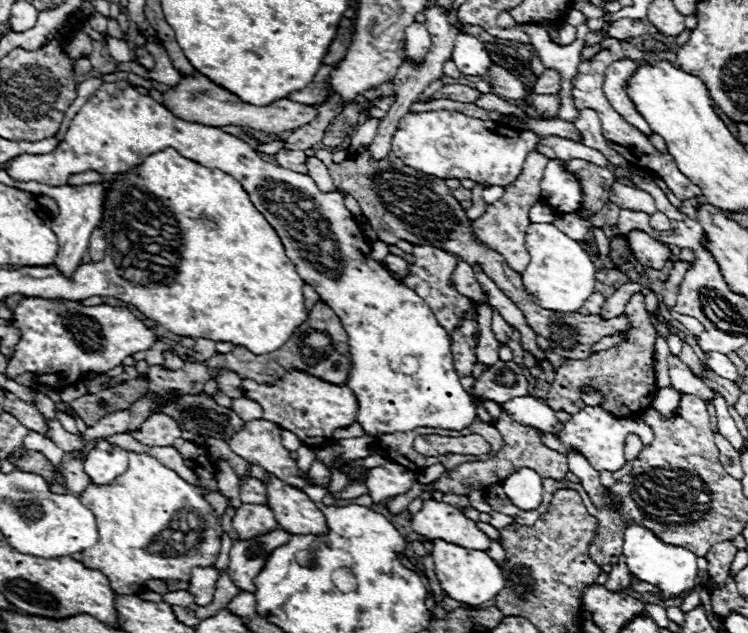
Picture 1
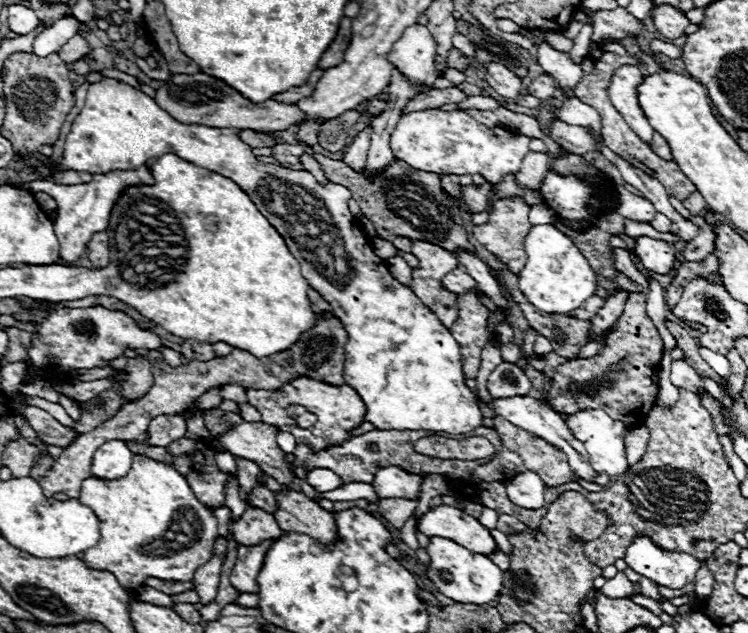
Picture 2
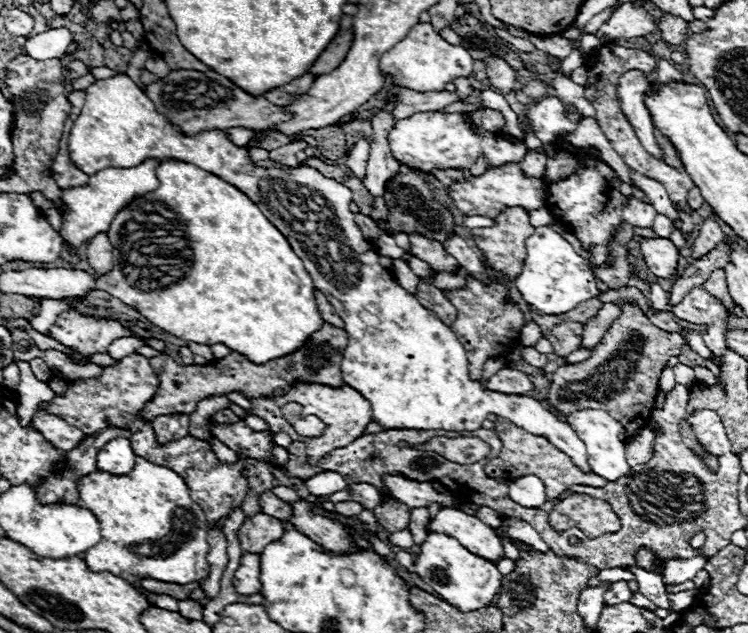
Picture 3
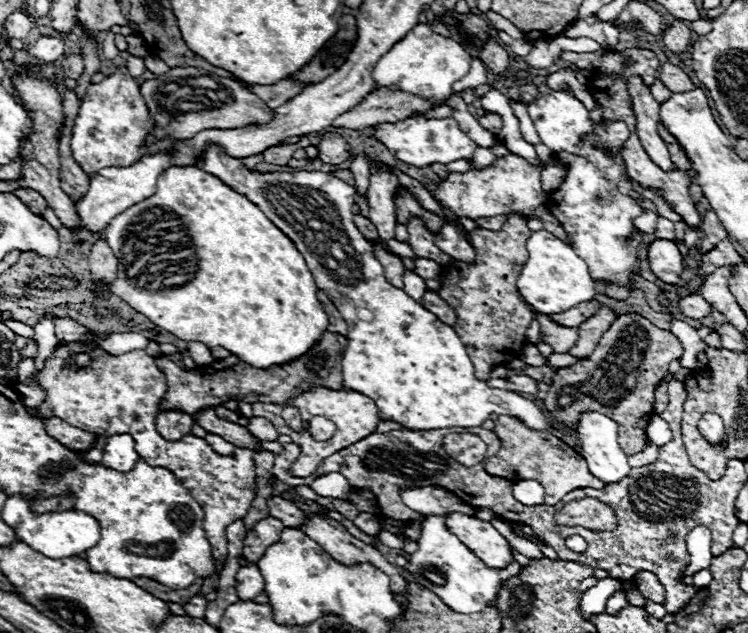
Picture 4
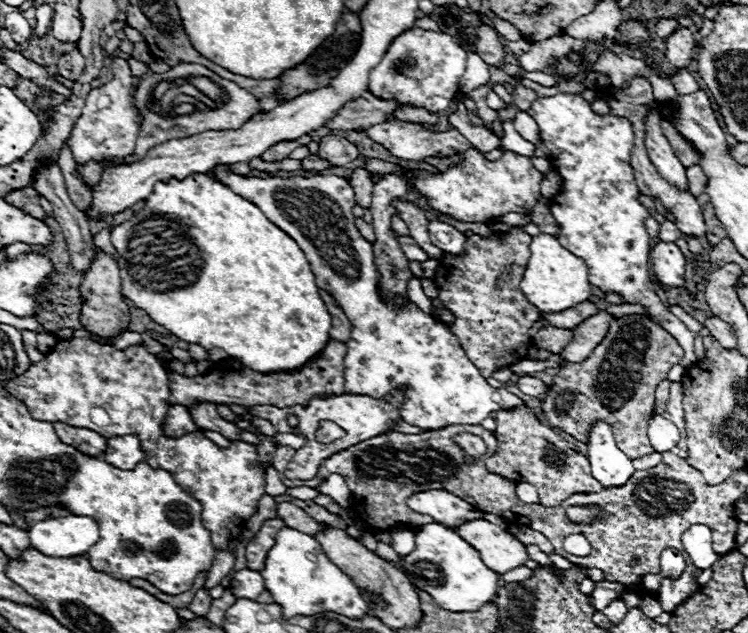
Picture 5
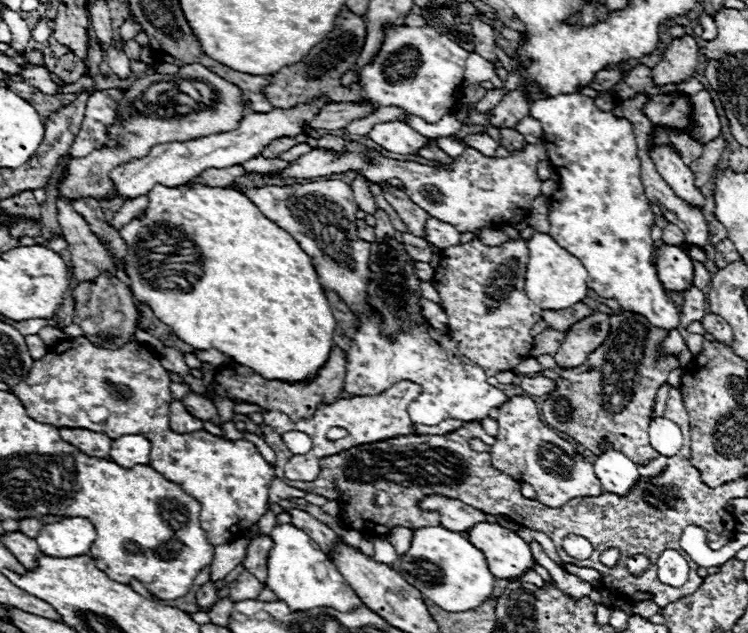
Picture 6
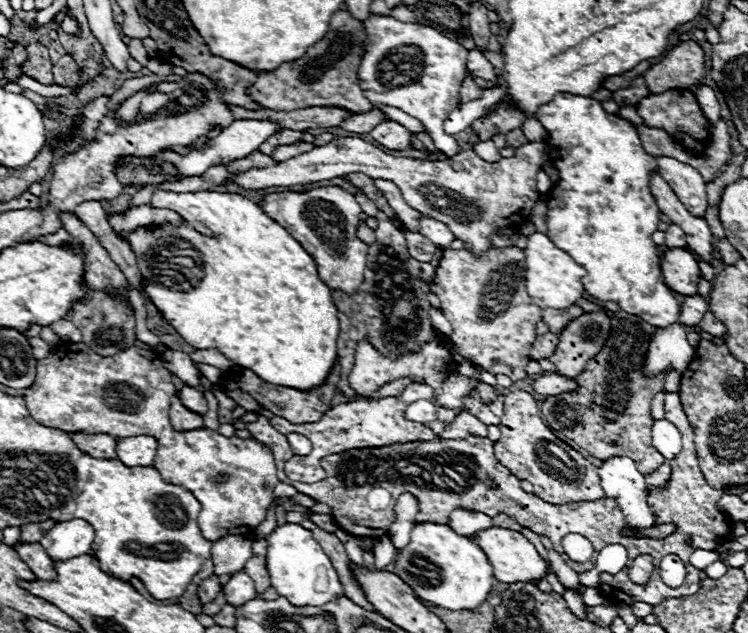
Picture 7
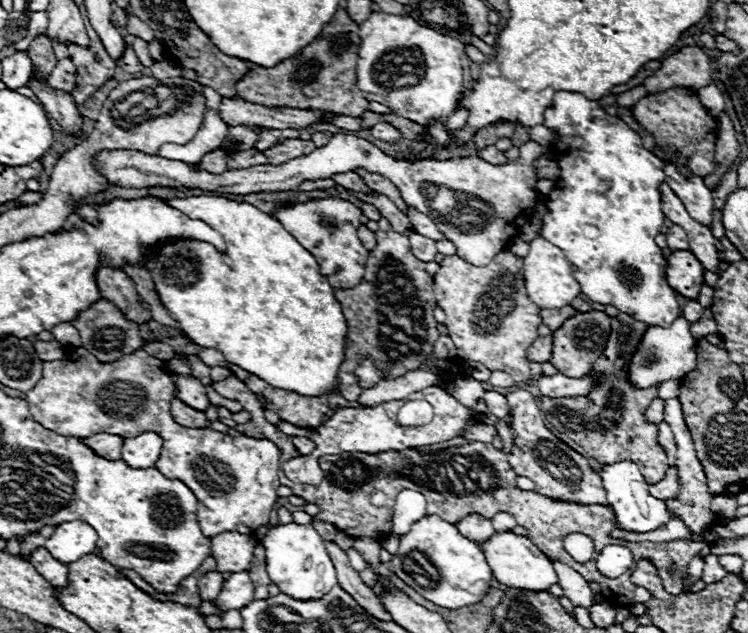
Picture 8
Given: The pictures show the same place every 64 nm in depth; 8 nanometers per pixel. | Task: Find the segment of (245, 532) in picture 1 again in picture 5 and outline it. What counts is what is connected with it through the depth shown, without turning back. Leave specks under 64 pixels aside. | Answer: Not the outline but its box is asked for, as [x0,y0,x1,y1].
[246,518,284,572]

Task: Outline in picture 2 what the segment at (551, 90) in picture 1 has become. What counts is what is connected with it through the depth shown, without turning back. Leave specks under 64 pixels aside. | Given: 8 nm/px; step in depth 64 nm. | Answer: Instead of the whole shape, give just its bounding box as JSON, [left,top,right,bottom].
[528,74,556,100]

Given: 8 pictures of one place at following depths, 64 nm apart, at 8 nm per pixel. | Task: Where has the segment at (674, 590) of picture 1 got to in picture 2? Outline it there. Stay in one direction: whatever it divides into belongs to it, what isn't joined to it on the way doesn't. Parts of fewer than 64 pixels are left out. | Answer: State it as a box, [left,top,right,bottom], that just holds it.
[624,536,700,590]

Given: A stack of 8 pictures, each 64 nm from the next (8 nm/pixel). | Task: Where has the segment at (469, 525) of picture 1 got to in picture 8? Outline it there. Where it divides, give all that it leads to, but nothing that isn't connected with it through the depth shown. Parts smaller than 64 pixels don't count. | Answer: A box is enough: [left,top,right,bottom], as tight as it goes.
[482,532,558,590]

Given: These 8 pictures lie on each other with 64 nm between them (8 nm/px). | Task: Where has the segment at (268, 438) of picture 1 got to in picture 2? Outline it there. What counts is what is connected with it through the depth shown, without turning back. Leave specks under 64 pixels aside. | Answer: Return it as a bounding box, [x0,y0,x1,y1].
[220,422,294,484]

